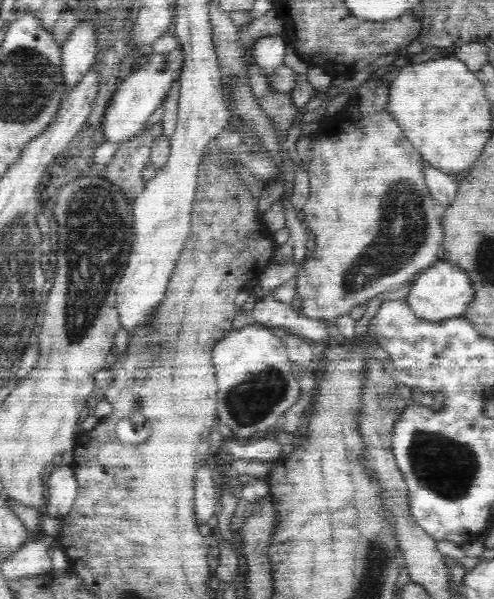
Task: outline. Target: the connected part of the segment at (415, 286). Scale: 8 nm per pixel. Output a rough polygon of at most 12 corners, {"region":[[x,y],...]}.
{"region":[[441,259],[405,301],[421,320],[462,316],[474,297],[462,268]]}

